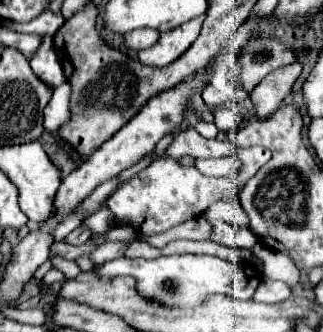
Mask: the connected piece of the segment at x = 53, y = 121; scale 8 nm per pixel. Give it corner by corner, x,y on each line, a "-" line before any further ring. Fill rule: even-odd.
63,83
61,87
57,87
43,111
45,119
43,119
43,127
51,133
55,133
67,119
69,119
69,83

